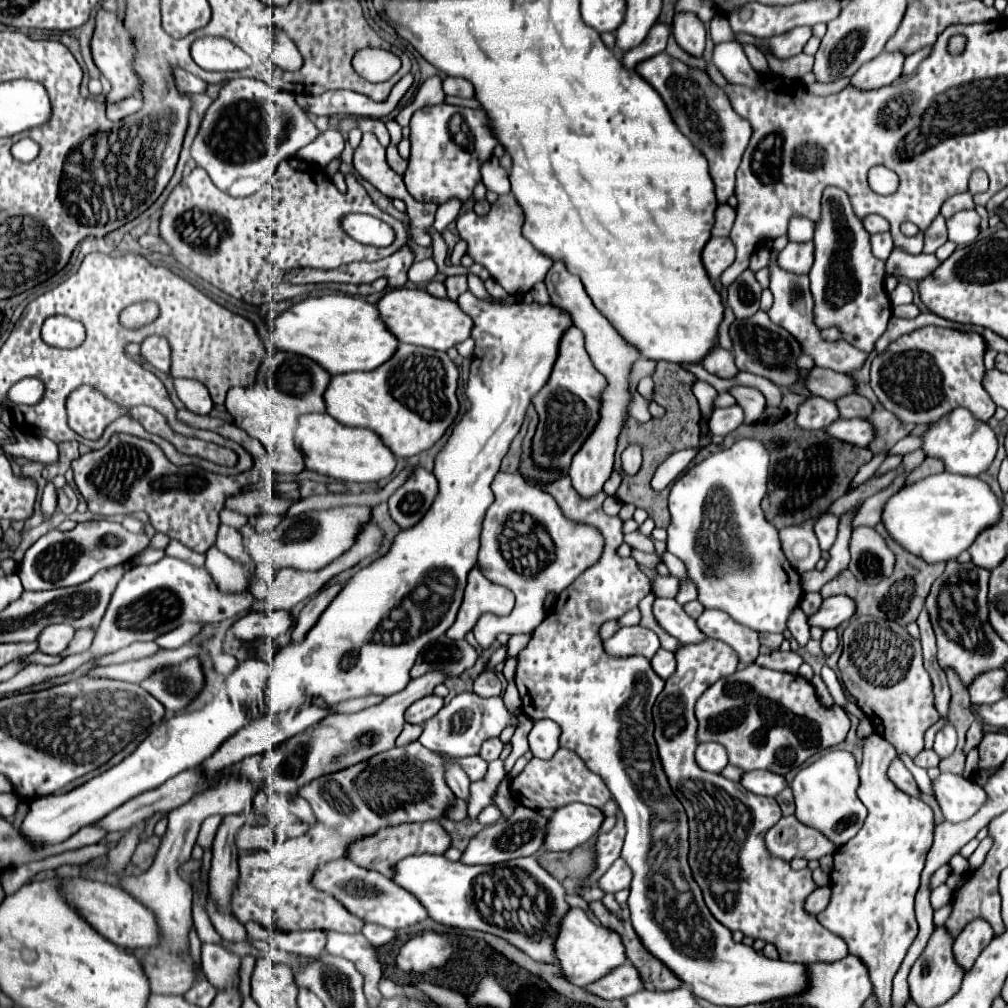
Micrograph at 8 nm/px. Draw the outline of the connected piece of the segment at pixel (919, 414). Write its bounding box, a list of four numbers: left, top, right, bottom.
[871,325,997,425]

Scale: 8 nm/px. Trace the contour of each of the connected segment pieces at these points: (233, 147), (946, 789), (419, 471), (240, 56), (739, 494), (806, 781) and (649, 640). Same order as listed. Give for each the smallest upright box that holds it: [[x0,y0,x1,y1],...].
[[191,79,319,197],[931,773,985,823],[389,465,437,529],[191,37,247,71],[667,439,803,633],[793,748,867,847],[605,625,659,659]]

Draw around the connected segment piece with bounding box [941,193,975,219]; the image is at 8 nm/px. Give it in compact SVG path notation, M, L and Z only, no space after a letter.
M963 193L963 195L953 195L953 197L949 197L949 199L943 203L941 213L943 213L943 217L945 217L945 219L949 219L949 217L951 217L951 215L955 215L957 211L973 209L973 207L975 207L975 203L973 203L971 195L969 195L969 193Z

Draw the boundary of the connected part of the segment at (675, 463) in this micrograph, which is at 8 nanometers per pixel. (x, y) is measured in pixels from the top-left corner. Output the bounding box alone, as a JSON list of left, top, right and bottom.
[651,449,697,489]

